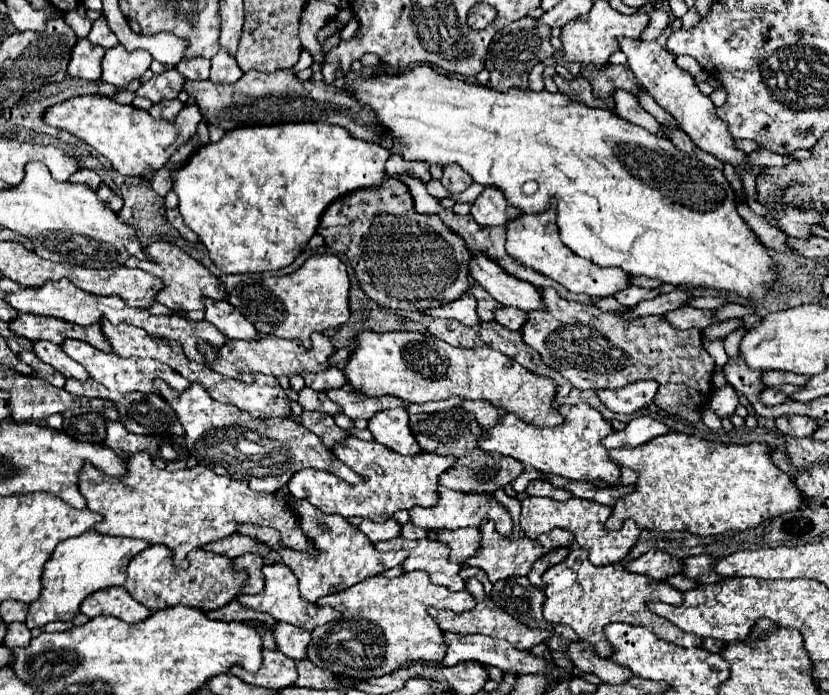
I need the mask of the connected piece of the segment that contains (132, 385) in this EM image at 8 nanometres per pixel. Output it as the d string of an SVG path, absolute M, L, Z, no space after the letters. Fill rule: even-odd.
M69 339L61 347L63 347L63 351L71 359L75 359L77 363L81 363L87 369L91 379L95 379L97 383L105 385L111 391L121 391L121 393L129 393L129 391L157 393L157 385L155 385L157 379L161 379L163 383L167 383L173 389L187 389L189 387L187 379L183 379L177 371L173 371L171 367L167 367L163 363L157 363L157 361L149 361L149 359L123 359L123 357L115 355L115 353L103 353L99 349L93 349L91 345L85 345L83 341L77 341L77 339Z

